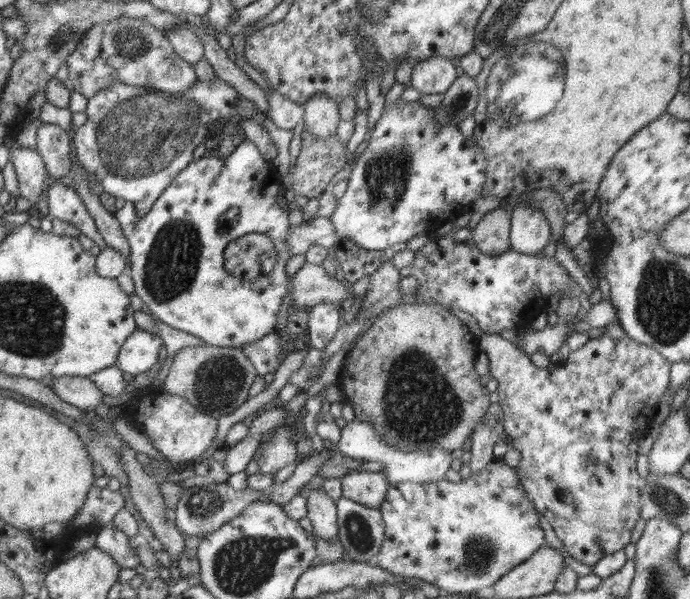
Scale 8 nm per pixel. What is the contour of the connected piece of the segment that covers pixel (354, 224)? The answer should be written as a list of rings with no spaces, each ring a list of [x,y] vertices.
[[[396,101],[383,110],[380,119],[377,120],[370,132],[368,146],[366,146],[366,149],[357,158],[353,166],[352,175],[348,179],[347,189],[344,195],[340,199],[337,199],[336,210],[330,218],[332,226],[334,226],[334,232],[336,232],[338,238],[344,238],[346,236],[346,238],[350,238],[358,246],[371,251],[382,250],[401,242],[406,243],[417,235],[424,233],[434,234],[443,224],[454,221],[462,212],[471,206],[473,201],[476,201],[481,196],[483,185],[486,182],[487,169],[486,157],[482,148],[473,141],[473,136],[464,136],[463,132],[459,129],[459,125],[441,127],[441,124],[438,124],[438,121],[433,117],[433,111],[432,108],[420,105],[418,101],[404,104]]]

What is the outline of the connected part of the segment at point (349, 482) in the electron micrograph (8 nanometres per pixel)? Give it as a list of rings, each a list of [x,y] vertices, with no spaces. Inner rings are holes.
[[[363,467],[342,476],[343,498],[362,504],[366,508],[380,510],[389,482],[385,475],[374,467]]]

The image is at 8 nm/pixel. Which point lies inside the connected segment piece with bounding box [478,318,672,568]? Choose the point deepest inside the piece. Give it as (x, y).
(577, 424)

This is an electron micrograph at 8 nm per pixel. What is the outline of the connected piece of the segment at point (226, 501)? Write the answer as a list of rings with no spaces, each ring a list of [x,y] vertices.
[[[228,482],[202,484],[192,486],[183,493],[176,508],[176,520],[174,524],[180,532],[188,536],[200,536],[204,538],[207,534],[214,532],[225,521],[232,520],[242,514],[246,506],[264,501],[263,492],[256,491],[249,486],[245,490],[234,490]]]

